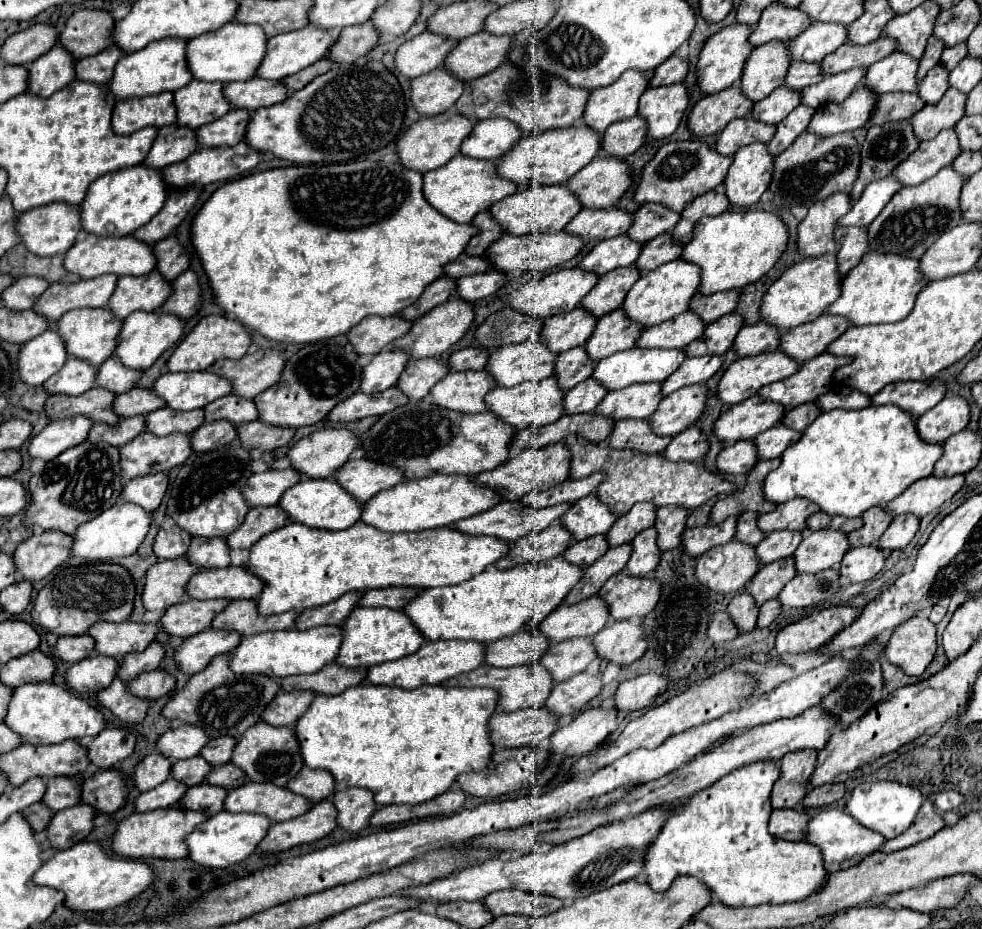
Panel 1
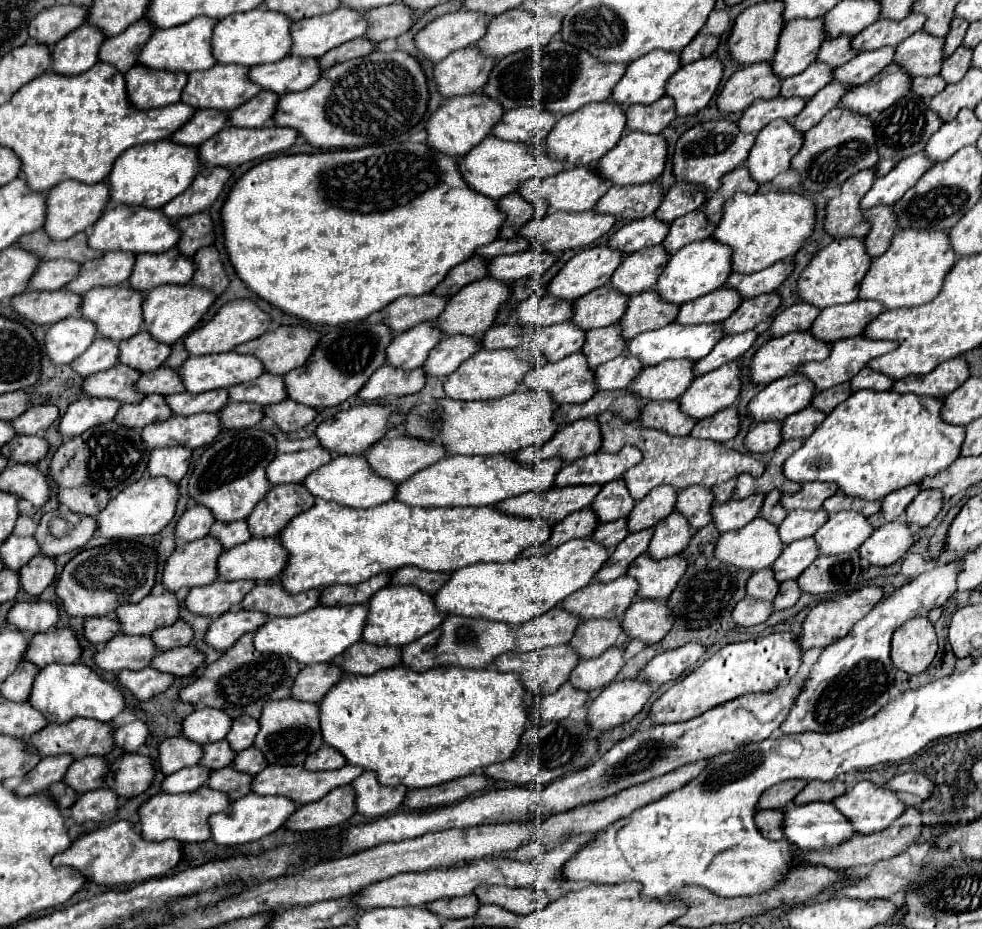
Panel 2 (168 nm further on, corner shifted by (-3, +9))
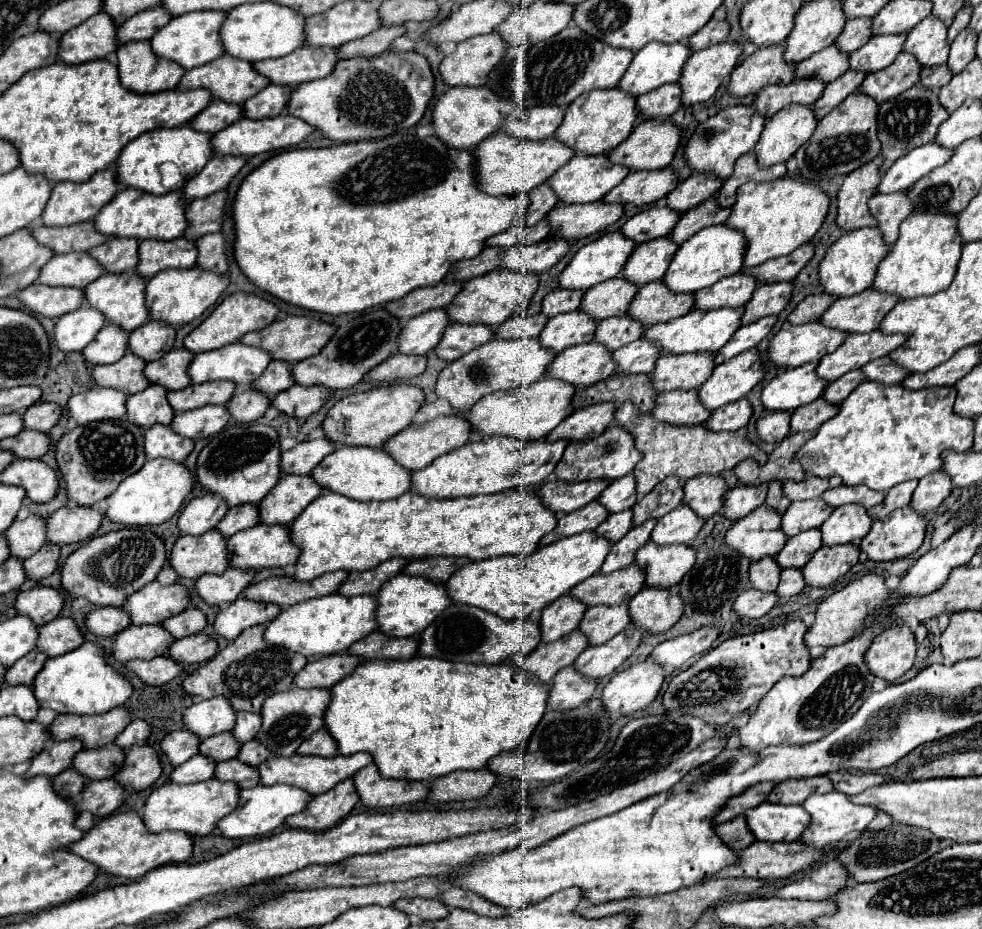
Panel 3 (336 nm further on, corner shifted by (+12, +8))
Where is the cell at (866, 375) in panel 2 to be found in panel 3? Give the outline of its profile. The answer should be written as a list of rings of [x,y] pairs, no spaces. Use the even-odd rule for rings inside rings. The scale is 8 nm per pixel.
[[[880,357],[872,363],[868,363],[864,369],[862,369],[870,381],[880,381],[880,383],[900,383],[904,381],[908,375],[912,375],[908,369],[900,367],[898,363],[894,363],[890,357]]]

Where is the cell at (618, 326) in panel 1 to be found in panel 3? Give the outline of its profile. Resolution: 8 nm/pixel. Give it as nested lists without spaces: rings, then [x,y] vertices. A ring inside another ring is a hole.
[[[652,281],[640,287],[640,293],[630,305],[628,315],[642,321],[646,327],[672,321],[694,307],[694,293],[674,293],[664,281]]]

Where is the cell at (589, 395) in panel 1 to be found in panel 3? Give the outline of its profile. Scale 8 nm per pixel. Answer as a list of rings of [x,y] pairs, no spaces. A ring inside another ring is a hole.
[[[646,337],[614,351],[614,361],[618,363],[618,371],[622,373],[650,373],[654,371],[658,357],[660,347]]]

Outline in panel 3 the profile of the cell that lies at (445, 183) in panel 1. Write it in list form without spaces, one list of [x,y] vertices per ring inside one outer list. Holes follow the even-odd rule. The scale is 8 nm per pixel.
[[[502,131],[490,135],[480,143],[474,151],[476,157],[476,175],[480,189],[488,191],[490,195],[516,195],[528,193],[534,187],[548,181],[562,165],[566,165],[574,157],[574,149],[560,143],[558,139],[542,139],[542,141],[526,141],[506,135]]]

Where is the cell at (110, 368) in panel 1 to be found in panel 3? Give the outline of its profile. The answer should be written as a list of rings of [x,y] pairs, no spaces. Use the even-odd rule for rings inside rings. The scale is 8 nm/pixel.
[[[148,321],[130,333],[130,351],[146,361],[156,361],[174,349],[176,327],[160,321]]]

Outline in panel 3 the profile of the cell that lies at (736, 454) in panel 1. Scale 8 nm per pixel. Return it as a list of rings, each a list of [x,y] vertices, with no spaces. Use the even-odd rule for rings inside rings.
[[[768,411],[766,417],[758,419],[758,435],[766,443],[780,443],[790,435],[792,411]]]

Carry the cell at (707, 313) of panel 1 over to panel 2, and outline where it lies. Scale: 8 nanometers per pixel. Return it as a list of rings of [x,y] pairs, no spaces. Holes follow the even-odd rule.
[[[777,262],[771,268],[765,268],[761,272],[755,274],[731,274],[725,282],[727,288],[737,290],[737,294],[747,300],[759,294],[767,294],[773,292],[789,274],[791,274],[793,266],[785,264],[785,262]]]

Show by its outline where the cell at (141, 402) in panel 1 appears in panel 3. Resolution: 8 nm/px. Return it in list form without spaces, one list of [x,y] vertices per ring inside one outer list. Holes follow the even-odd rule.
[[[172,349],[168,355],[164,355],[158,361],[150,361],[146,365],[146,377],[156,383],[166,387],[168,391],[174,389],[184,389],[190,385],[190,375],[188,367],[194,359],[194,353],[188,349]]]

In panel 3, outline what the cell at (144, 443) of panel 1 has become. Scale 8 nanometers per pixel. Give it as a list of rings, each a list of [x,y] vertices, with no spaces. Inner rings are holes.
[[[204,405],[176,415],[172,421],[172,429],[190,439],[200,439],[202,435],[210,437],[220,433],[228,425],[228,421],[230,413],[226,405]]]

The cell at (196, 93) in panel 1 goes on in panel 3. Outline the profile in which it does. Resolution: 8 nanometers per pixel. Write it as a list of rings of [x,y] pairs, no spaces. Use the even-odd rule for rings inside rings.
[[[222,55],[202,67],[190,69],[180,83],[180,89],[206,87],[214,97],[242,105],[268,85],[268,77],[260,75],[250,61]]]

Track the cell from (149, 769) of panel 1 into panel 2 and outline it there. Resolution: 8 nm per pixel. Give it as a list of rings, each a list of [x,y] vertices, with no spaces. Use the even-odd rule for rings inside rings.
[[[167,738],[159,744],[159,768],[161,772],[173,774],[181,768],[195,766],[201,758],[203,750],[201,746],[195,746],[193,742],[187,742],[187,738]]]

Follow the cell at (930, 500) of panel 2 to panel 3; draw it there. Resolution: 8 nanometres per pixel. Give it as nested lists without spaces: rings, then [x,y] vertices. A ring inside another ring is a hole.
[[[936,471],[932,475],[926,475],[920,479],[918,489],[912,497],[912,507],[920,513],[936,509],[948,495],[952,493],[952,481],[944,471]]]

